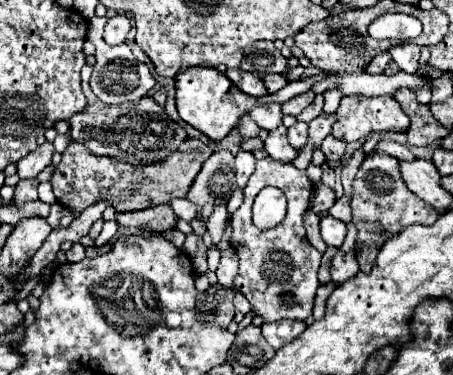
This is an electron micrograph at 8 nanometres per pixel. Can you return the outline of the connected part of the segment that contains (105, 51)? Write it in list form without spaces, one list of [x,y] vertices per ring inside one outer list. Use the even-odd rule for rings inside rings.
[[[92,18],[90,20],[90,28],[88,28],[88,40],[96,46],[96,64],[94,64],[94,72],[90,78],[90,86],[94,90],[94,94],[106,102],[106,104],[122,104],[122,102],[134,102],[142,96],[146,96],[150,92],[150,88],[156,84],[154,76],[150,74],[148,66],[144,62],[138,62],[132,54],[132,50],[126,44],[118,44],[118,46],[110,46],[104,42],[102,38],[102,28],[106,24],[106,18]]]

